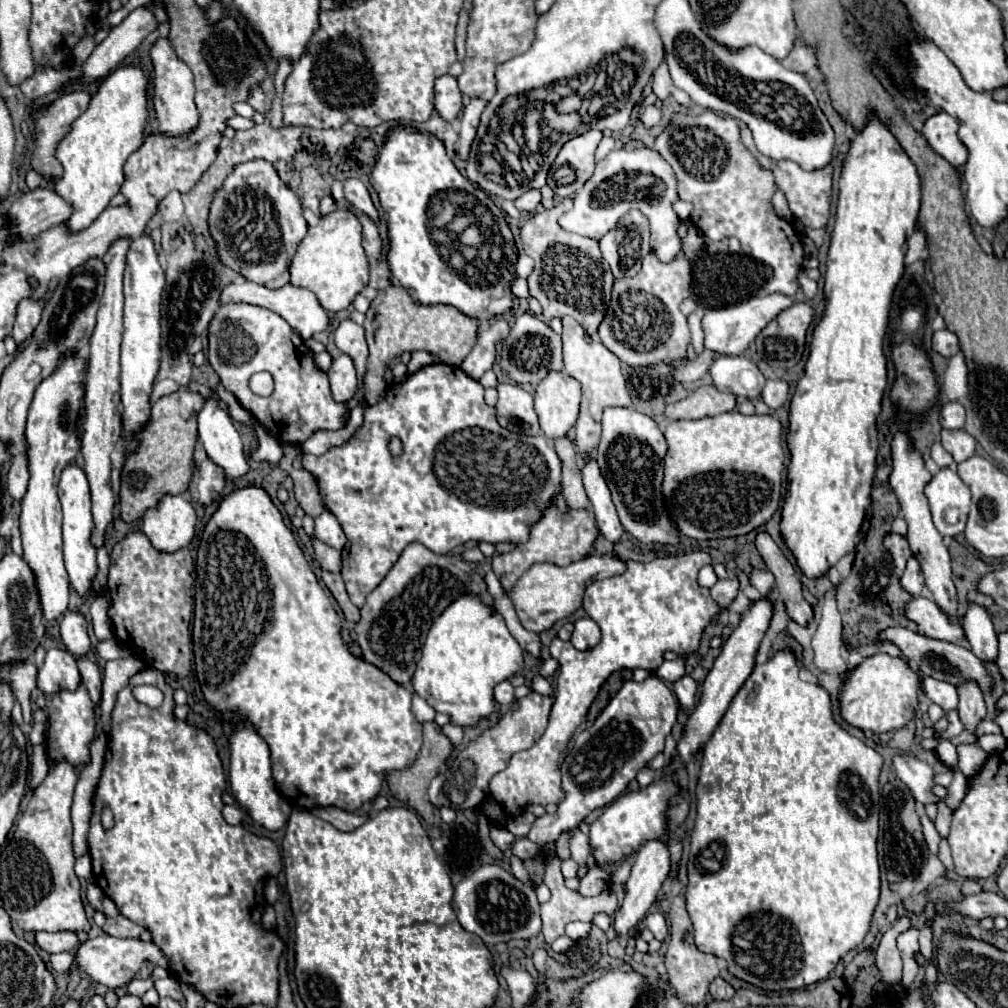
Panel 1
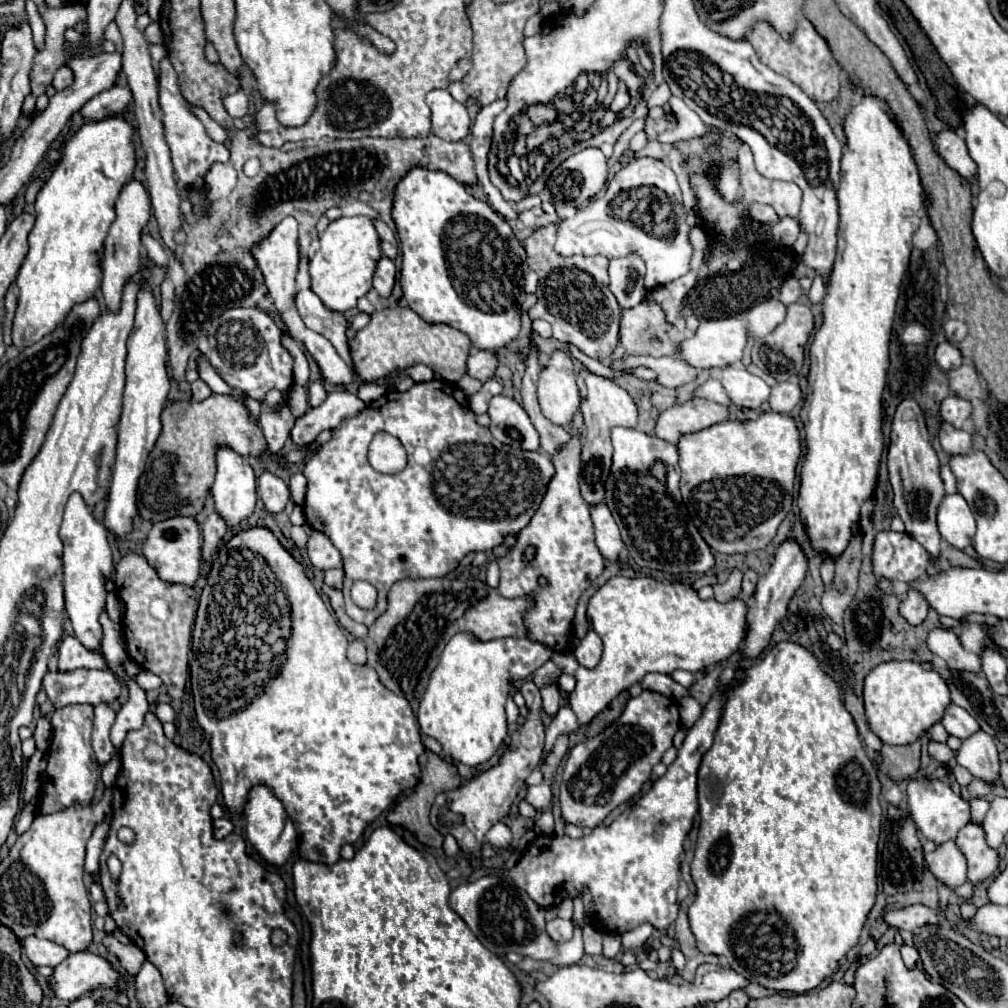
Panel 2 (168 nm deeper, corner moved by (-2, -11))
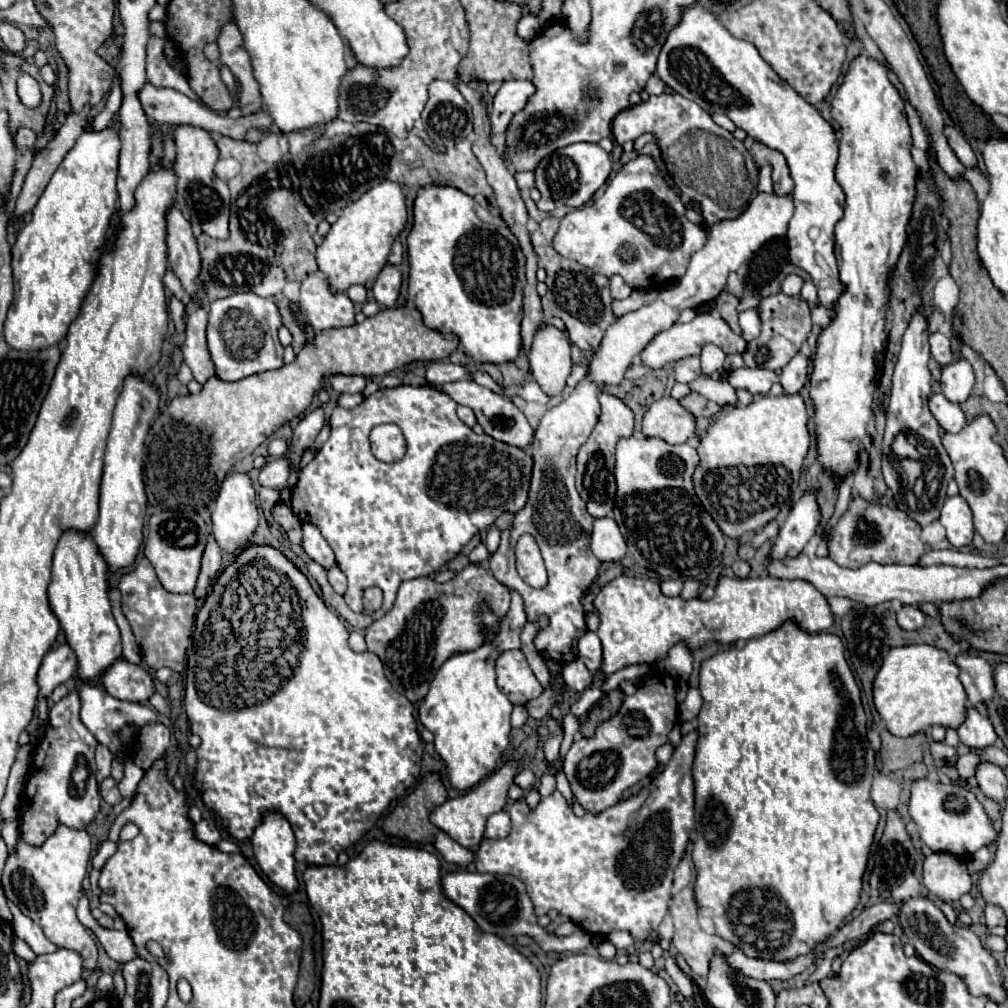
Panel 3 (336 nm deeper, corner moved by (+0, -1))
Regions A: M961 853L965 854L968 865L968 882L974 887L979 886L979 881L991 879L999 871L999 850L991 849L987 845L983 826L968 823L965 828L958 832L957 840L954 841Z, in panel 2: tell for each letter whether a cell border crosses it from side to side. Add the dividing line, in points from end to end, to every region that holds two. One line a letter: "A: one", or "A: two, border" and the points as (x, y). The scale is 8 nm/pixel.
A: one

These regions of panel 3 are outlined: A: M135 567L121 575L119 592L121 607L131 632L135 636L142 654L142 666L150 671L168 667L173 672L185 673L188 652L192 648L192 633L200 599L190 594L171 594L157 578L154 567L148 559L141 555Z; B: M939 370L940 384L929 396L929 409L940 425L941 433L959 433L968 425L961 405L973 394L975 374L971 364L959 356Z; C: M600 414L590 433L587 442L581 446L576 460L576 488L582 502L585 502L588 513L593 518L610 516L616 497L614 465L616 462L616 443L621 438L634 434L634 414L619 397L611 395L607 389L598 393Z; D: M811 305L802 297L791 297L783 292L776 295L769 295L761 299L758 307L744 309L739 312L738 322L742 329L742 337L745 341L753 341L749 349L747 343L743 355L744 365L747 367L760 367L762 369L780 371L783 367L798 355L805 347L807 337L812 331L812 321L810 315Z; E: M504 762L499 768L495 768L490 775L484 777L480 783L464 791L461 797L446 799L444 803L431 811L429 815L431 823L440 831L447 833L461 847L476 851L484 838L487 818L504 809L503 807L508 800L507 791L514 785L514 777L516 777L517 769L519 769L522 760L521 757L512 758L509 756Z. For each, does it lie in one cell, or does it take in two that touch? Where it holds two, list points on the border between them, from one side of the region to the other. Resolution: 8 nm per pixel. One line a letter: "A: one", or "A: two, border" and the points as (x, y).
A: one
B: two, border (938, 389), (947, 399), (960, 406)
C: one
D: two, border (758, 307), (761, 328), (753, 341)
E: one

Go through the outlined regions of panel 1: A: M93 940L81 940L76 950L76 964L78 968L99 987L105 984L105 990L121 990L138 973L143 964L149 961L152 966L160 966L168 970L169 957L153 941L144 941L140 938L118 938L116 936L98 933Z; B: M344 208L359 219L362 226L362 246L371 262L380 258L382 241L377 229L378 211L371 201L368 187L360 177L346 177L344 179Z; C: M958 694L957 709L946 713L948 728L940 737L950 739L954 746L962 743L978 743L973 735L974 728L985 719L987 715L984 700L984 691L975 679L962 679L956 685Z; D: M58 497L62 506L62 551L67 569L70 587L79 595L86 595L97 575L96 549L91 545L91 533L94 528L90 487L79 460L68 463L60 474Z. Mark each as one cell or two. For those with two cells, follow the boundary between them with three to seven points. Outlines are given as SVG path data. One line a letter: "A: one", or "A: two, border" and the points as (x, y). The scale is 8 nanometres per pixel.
A: one
B: two, border (345, 200), (359, 211), (366, 213), (376, 222)
C: two, border (957, 708), (958, 717), (964, 728), (961, 733), (950, 739)
D: one

